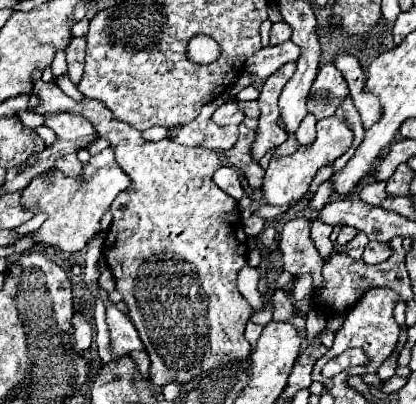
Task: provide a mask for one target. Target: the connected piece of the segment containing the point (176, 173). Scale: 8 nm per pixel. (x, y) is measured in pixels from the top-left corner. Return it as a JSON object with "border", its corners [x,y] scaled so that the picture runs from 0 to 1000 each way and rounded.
{"border":[[[87,200],[77,235],[91,235],[91,240],[96,240],[96,260],[82,270],[82,280],[149,280],[149,275],[159,275],[159,280],[192,280],[192,285],[202,285],[202,290],[226,309],[226,319],[236,324],[236,334],[250,339],[255,349],[264,349],[264,359],[274,364],[284,408],[288,408],[288,413],[303,423],[303,433],[317,443],[313,468],[298,473],[298,478],[288,478],[288,483],[279,488],[279,498],[269,502],[269,512],[264,512],[264,522],[269,522],[269,557],[264,557],[264,567],[260,567],[260,577],[255,577],[255,592],[250,592],[245,636],[255,641],[255,656],[264,661],[264,671],[269,671],[269,681],[274,681],[274,691],[279,691],[279,715],[298,730],[298,745],[303,745],[308,770],[313,770],[308,785],[313,785],[313,795],[322,800],[322,809],[327,809],[327,819],[332,819],[332,829],[337,829],[337,839],[341,839],[341,849],[346,849],[346,864],[351,864],[351,874],[356,874],[356,884],[361,884],[361,918],[356,918],[361,943],[365,943],[370,953],[389,953],[389,958],[404,953],[404,948],[413,948],[413,943],[423,943],[423,948],[452,948],[452,943],[462,943],[462,938],[471,938],[471,933],[481,933],[481,928],[495,928],[495,923],[510,923],[510,918],[519,918],[519,913],[534,913],[534,908],[548,903],[548,899],[582,899],[582,894],[591,894],[591,889],[601,884],[601,874],[606,874],[606,859],[601,859],[601,849],[596,849],[591,834],[587,834],[587,809],[591,809],[596,790],[611,780],[611,765],[606,765],[606,760],[596,755],[596,745],[577,730],[577,720],[572,720],[572,710],[567,710],[567,681],[572,681],[577,661],[591,651],[591,621],[596,621],[591,592],[596,592],[596,587],[591,587],[587,562],[582,562],[587,552],[582,552],[582,537],[577,537],[572,502],[567,502],[553,483],[543,483],[534,468],[524,468],[524,463],[510,453],[514,423],[538,408],[534,394],[529,394],[529,384],[514,379],[514,374],[500,374],[500,369],[442,364],[442,359],[428,359],[428,354],[409,349],[409,344],[389,344],[389,349],[361,354],[361,349],[351,349],[351,344],[341,339],[341,329],[337,329],[332,319],[322,319],[322,314],[313,314],[313,309],[303,309],[303,304],[274,295],[269,275],[255,270],[255,260],[245,260],[245,250],[202,245],[197,255],[183,255],[183,250],[173,250],[163,235],[154,235],[149,220],[144,220],[139,210],[130,210],[130,205],[120,210],[120,205],[106,205],[106,200]]]}

